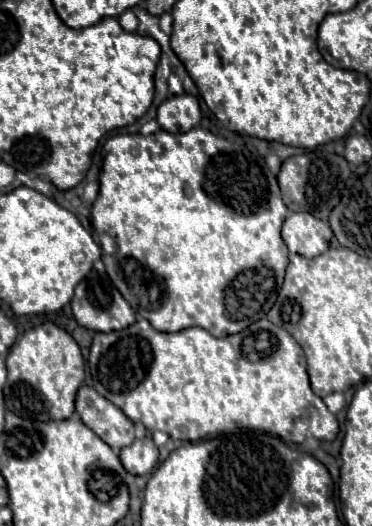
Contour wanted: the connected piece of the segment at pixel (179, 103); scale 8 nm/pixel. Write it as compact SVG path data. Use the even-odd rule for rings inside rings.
M190 94L170 96L160 104L156 120L166 132L188 132L200 122L200 104Z

